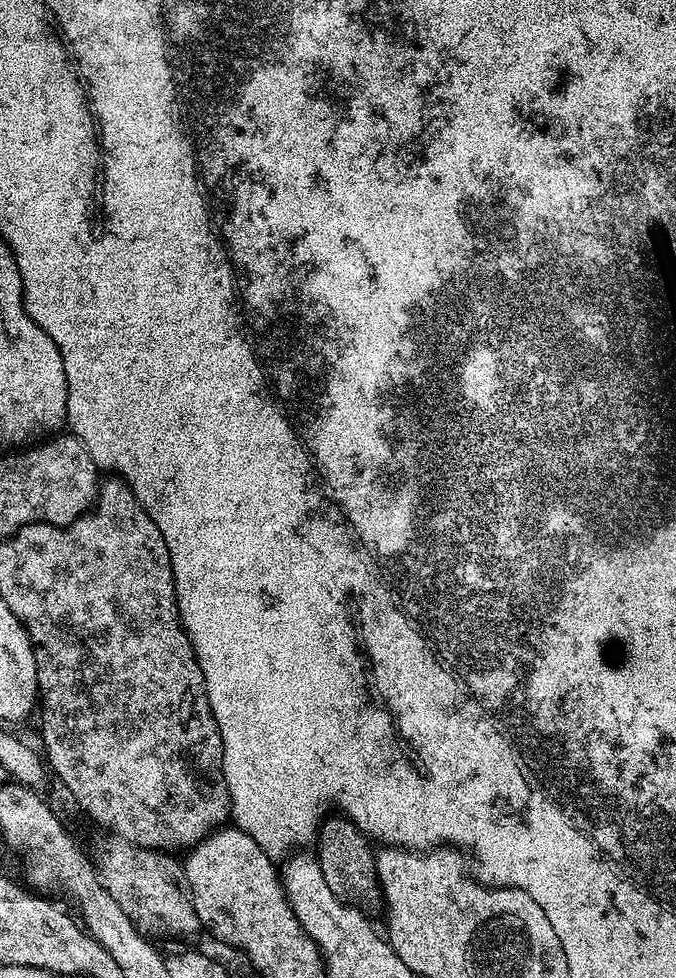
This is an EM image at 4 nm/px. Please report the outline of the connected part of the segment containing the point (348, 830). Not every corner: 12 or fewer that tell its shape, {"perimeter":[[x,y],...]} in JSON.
{"perimeter":[[329,815],[314,841],[326,886],[361,910],[382,900],[369,837]]}

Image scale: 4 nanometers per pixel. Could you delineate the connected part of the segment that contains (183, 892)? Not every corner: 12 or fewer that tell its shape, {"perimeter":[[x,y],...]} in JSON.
{"perimeter":[[158,850],[100,851],[100,884],[152,938],[202,925],[183,865]]}

